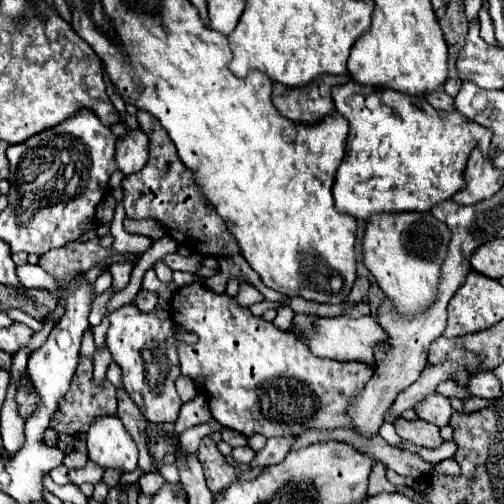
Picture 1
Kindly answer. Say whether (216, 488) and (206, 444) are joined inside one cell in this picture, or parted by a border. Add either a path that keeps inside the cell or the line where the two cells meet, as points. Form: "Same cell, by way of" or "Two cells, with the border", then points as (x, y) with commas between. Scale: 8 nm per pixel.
Same cell, by way of (214, 465)

